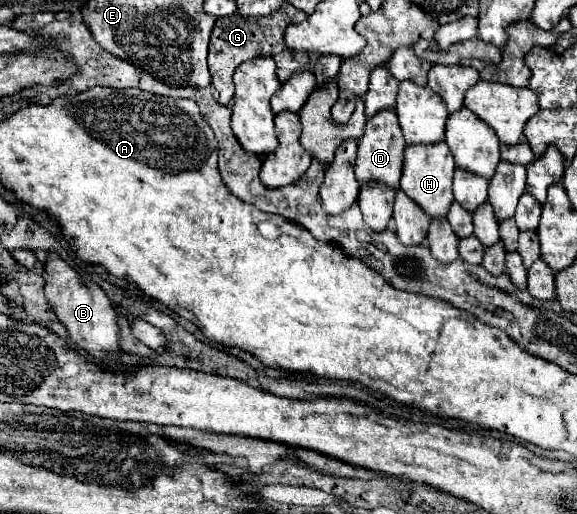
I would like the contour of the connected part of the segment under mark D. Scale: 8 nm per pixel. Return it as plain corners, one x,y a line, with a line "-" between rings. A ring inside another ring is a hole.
383,109
375,113
371,119
365,123
365,133
359,139
359,151
357,151
357,161
355,161
355,175
359,181
369,181
377,179
383,183
389,183
393,187
399,187
399,177
401,177
401,167
403,167
403,149
405,149
405,139
401,135
401,127
397,127
397,115
393,109

